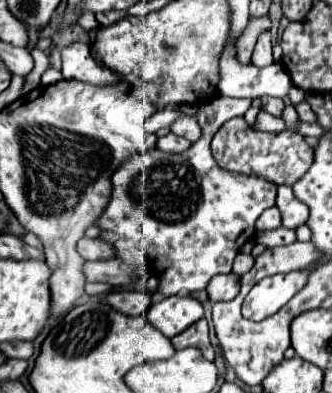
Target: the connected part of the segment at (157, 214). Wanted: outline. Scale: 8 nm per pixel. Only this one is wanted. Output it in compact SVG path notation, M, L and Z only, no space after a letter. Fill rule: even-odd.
M215 97L213 101L199 107L197 121L203 131L201 139L195 141L185 153L159 153L149 149L147 153L133 155L125 165L121 165L113 175L113 195L111 203L97 219L97 227L105 231L115 231L119 237L133 239L139 249L147 251L155 273L161 279L159 293L167 295L189 295L193 291L205 289L209 279L219 273L229 273L233 259L243 247L243 243L255 237L255 221L259 215L275 205L277 185L257 179L255 175L237 175L221 169L211 155L211 139L217 129L231 117L243 115L251 107L251 99L237 97Z

